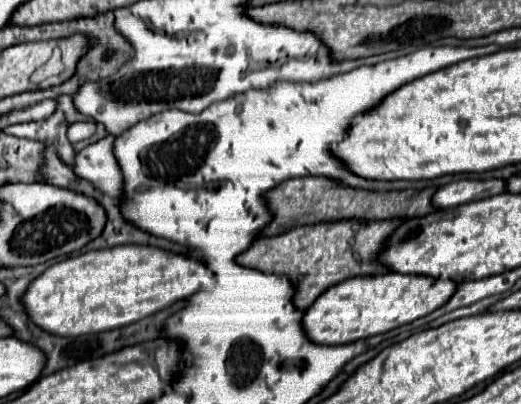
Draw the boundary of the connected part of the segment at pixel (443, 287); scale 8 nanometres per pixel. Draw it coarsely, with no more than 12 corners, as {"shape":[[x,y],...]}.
{"shape":[[352,277],[302,317],[318,345],[392,331],[442,307],[456,283]]}

